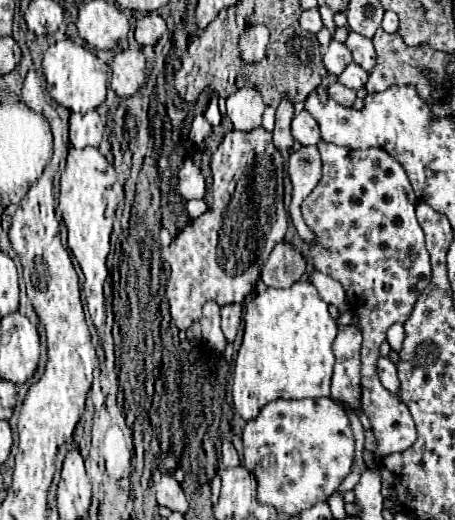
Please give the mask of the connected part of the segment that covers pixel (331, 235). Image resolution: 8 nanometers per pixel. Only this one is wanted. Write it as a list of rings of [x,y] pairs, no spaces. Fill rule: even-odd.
[[[326,141],[318,143],[318,151],[322,157],[322,179],[316,185],[316,189],[302,201],[302,217],[304,223],[314,233],[314,241],[308,243],[308,259],[314,265],[316,271],[330,275],[332,279],[340,281],[350,311],[358,319],[358,329],[364,335],[362,341],[362,407],[372,423],[372,431],[376,437],[376,451],[374,455],[378,459],[402,453],[410,449],[416,441],[416,427],[412,421],[412,415],[408,413],[408,407],[400,403],[396,397],[392,397],[380,383],[376,361],[380,357],[380,345],[386,341],[386,331],[394,323],[406,323],[412,315],[414,303],[418,295],[424,291],[424,287],[430,281],[430,261],[428,251],[424,247],[424,233],[422,227],[416,221],[414,209],[416,209],[416,195],[412,191],[412,185],[402,169],[402,165],[392,159],[384,149],[348,149],[338,147]],[[408,249],[414,249],[414,255],[408,255]]]

